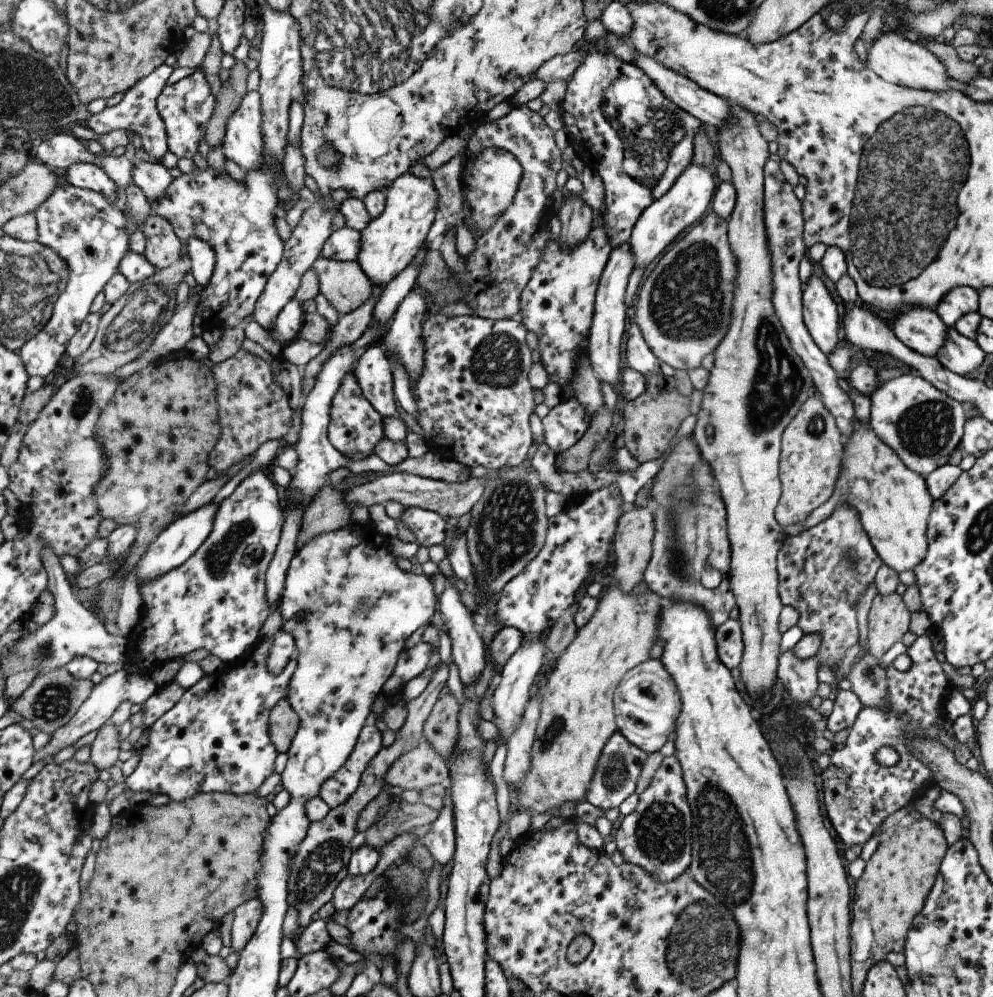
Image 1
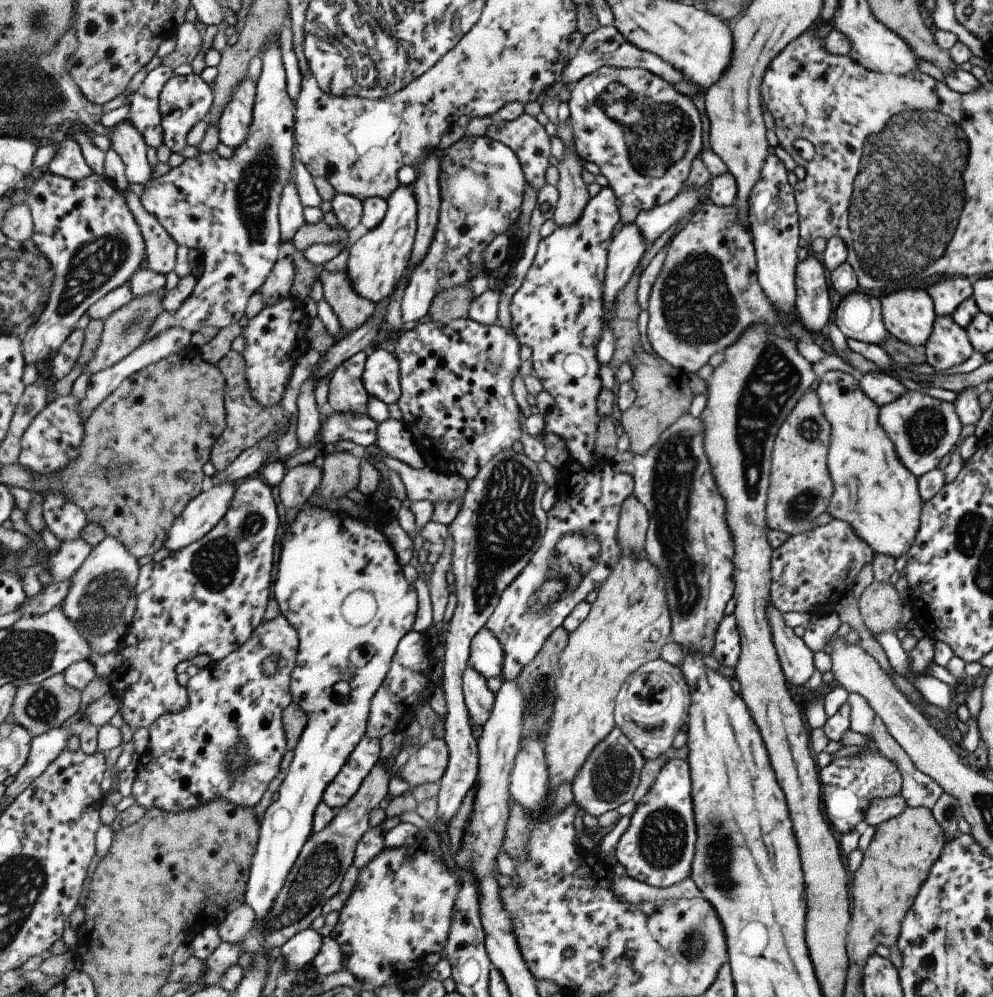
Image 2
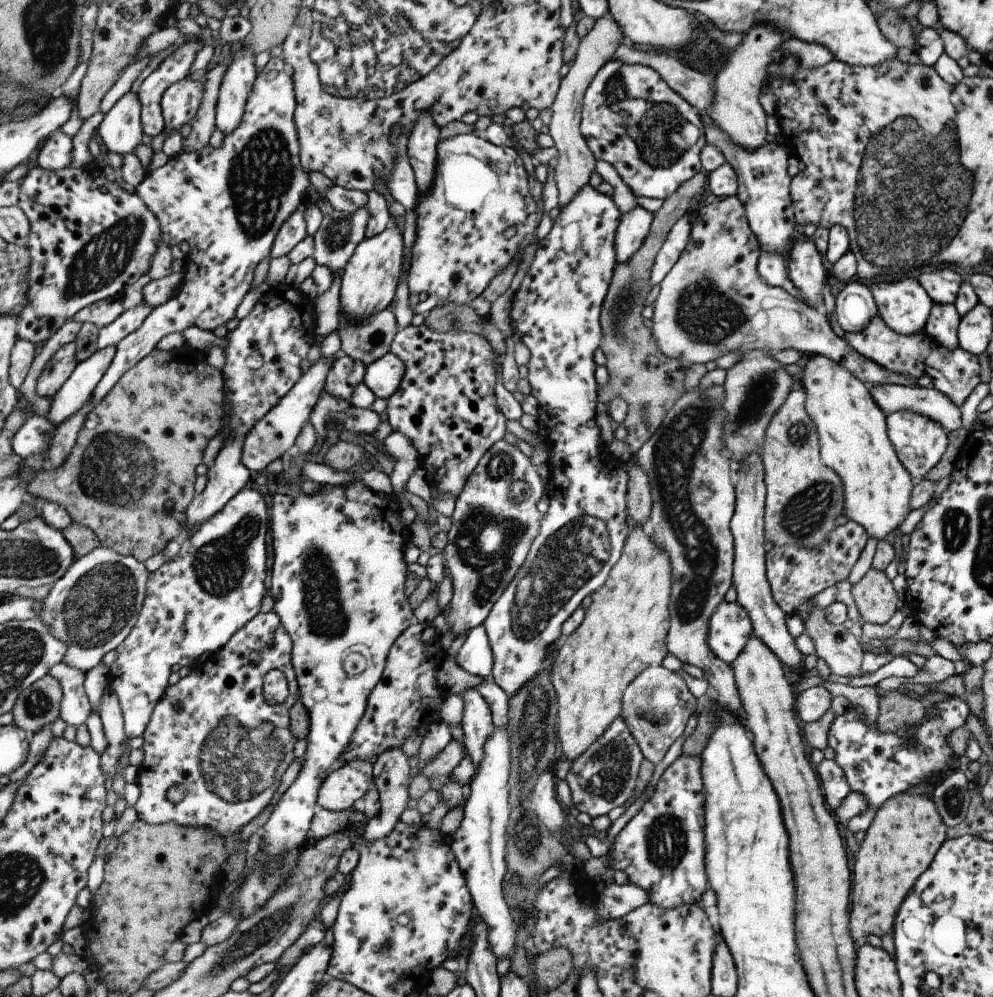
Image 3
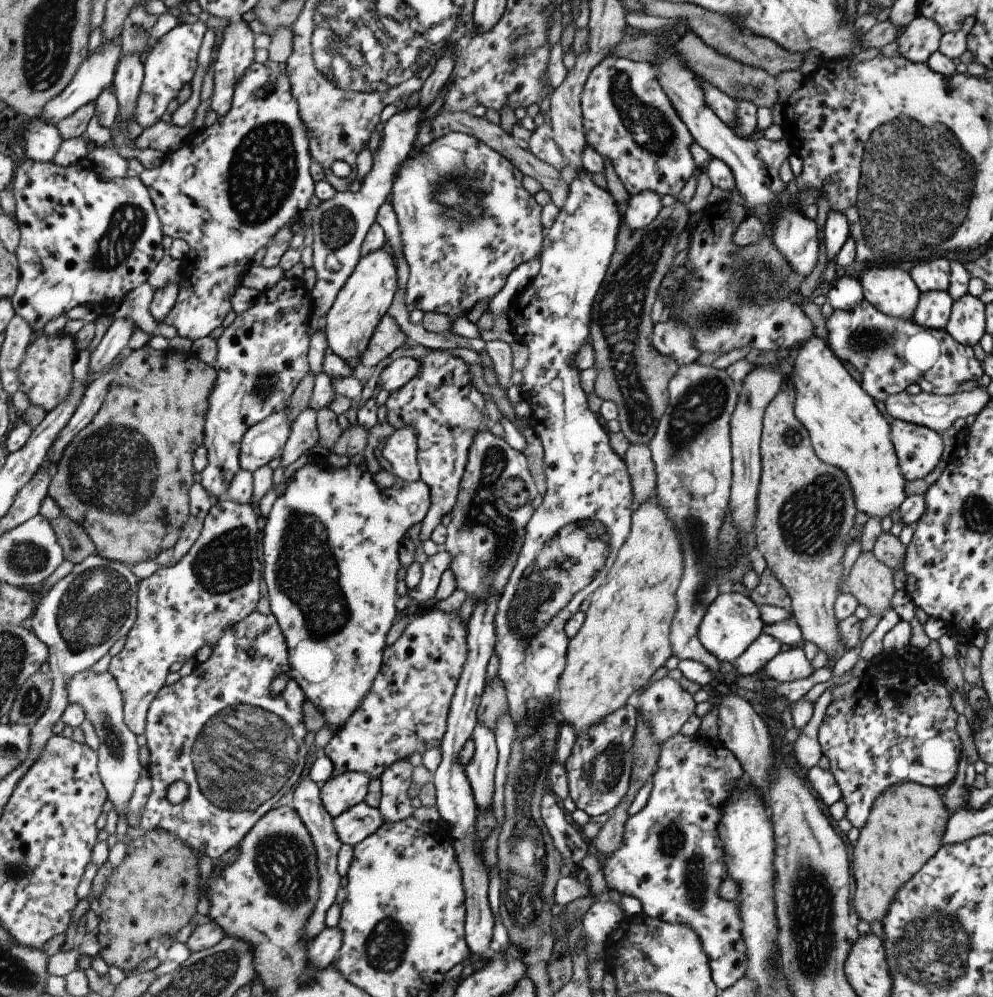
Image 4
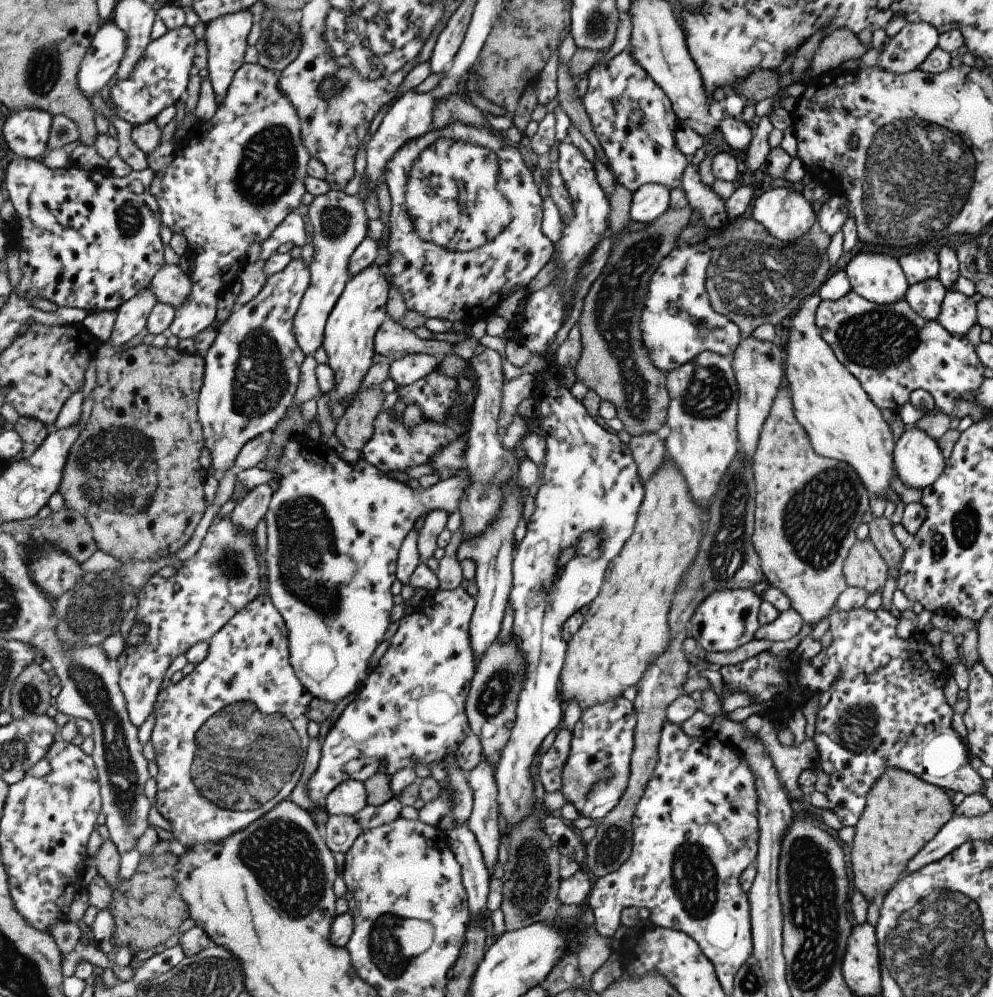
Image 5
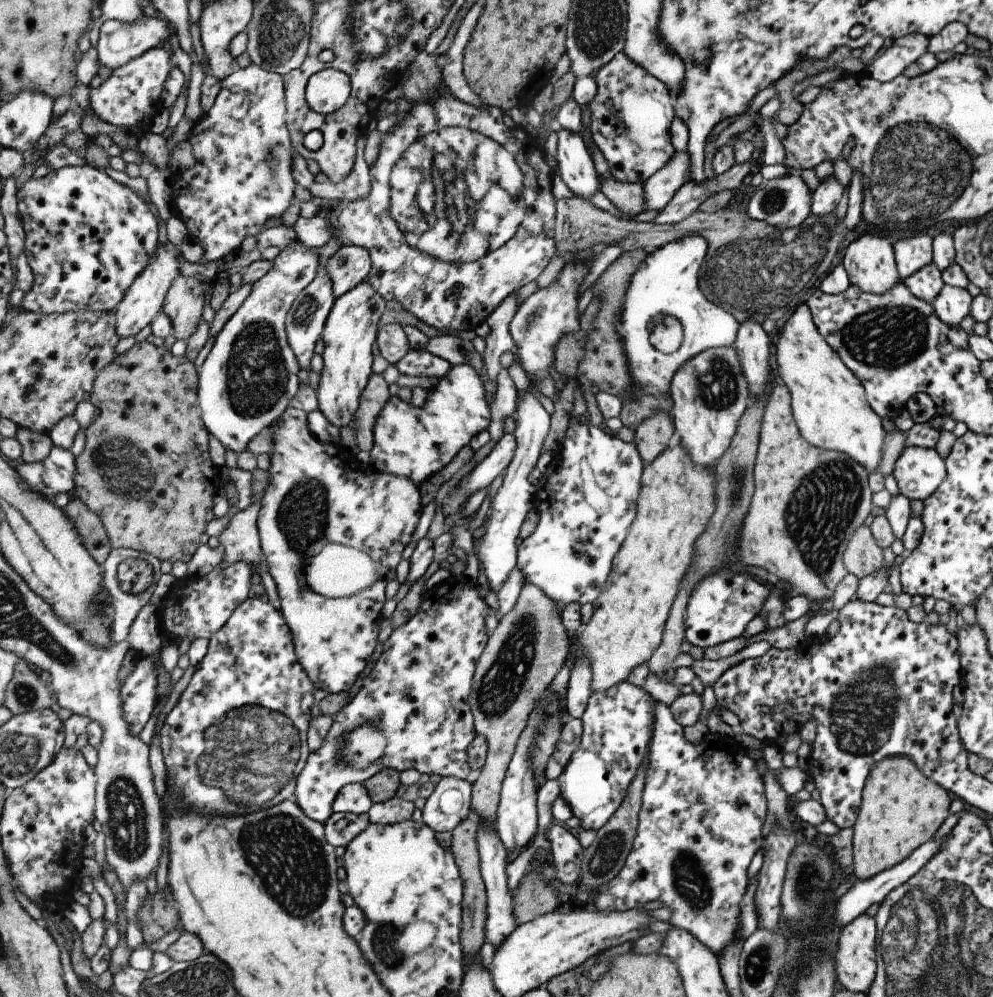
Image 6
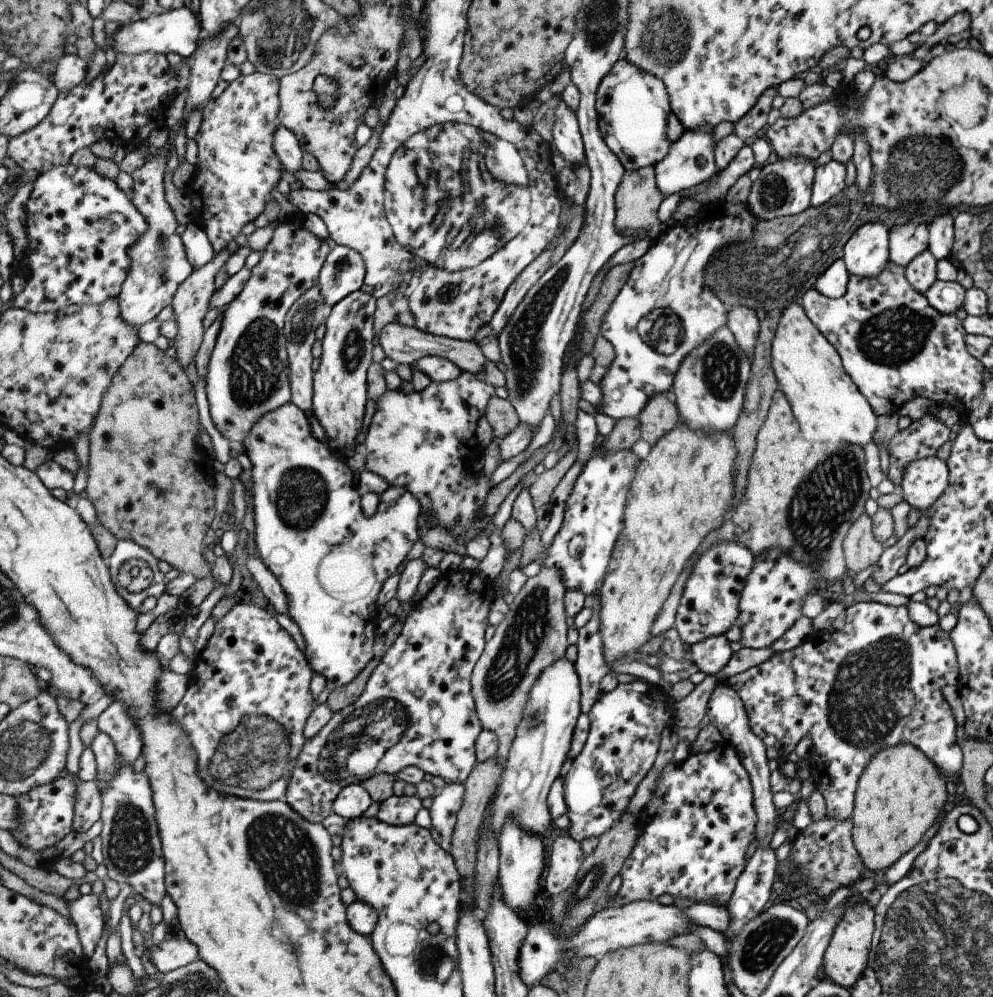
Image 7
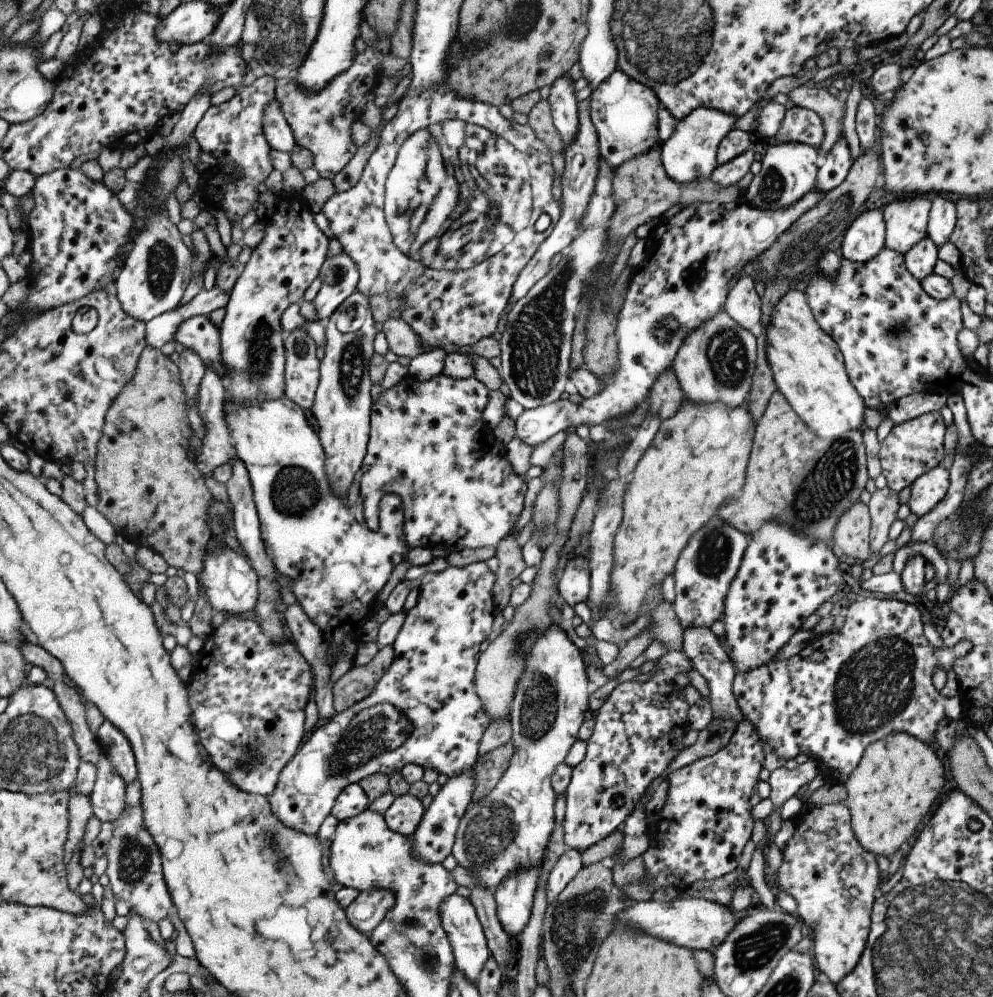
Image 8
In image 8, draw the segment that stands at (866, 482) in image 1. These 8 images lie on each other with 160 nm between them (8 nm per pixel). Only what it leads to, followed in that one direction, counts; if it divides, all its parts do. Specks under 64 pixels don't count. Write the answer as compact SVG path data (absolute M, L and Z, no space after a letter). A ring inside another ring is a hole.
M789 289L773 307L770 323L764 332L766 344L766 359L772 372L772 379L776 390L779 391L795 411L795 414L816 434L819 438L830 441L839 438L848 430L858 430L863 425L863 399L857 394L854 386L851 386L847 378L842 354L839 352L833 339L819 328L815 317L808 305L805 292Z

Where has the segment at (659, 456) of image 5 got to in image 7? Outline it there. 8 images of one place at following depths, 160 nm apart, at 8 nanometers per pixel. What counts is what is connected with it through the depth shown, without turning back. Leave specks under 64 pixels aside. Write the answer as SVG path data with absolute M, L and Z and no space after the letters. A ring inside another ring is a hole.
M665 393L651 395L651 398L648 398L648 401L637 417L640 424L640 437L645 442L648 442L651 447L662 434L668 433L679 422L678 410L675 403L669 401L665 397Z

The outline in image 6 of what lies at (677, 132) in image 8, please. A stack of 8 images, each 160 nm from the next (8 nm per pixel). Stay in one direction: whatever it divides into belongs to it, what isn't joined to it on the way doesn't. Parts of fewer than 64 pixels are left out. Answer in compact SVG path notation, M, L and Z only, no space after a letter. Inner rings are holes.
M675 151L673 156L643 182L644 210L661 210L671 197L690 180L688 152Z

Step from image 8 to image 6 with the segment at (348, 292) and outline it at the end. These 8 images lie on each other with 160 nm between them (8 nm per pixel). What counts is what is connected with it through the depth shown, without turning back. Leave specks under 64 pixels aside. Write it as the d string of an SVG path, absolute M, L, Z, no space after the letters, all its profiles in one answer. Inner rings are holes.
M343 245L326 264L336 300L357 288L373 272L372 256L365 247Z

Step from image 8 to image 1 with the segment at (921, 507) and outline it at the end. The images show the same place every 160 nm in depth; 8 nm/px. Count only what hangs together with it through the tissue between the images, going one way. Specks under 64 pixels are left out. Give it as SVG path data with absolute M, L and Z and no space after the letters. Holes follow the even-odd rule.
M901 375L881 382L876 390L868 396L871 400L868 425L900 459L901 462L917 474L929 474L932 470L947 463L948 456L959 448L966 416L961 405L921 377Z

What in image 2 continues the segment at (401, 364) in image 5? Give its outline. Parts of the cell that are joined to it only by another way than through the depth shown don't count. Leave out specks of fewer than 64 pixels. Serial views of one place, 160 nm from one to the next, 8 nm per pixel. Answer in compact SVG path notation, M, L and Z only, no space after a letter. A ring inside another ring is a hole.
M387 348L369 352L363 382L369 396L387 404L396 403L403 394L399 359Z

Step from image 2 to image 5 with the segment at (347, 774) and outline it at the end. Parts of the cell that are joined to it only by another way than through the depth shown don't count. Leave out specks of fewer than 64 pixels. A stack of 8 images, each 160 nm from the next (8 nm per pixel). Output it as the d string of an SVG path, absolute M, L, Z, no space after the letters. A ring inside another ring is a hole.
M355 778L343 781L327 797L330 815L356 815L368 805L366 783Z

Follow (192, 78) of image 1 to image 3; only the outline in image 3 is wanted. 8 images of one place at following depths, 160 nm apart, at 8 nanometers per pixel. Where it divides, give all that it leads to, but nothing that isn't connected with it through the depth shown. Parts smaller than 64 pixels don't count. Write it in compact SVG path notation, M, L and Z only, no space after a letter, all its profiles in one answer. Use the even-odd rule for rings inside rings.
M185 78L166 91L162 99L162 110L166 126L164 133L167 138L173 132L181 132L183 126L195 120L205 96L204 79L193 81Z

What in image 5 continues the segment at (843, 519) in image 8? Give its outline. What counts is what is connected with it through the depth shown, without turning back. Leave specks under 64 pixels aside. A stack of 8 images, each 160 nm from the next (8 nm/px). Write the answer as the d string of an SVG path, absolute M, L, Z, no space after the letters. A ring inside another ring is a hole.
M867 539L855 541L843 561L842 573L847 587L864 588L871 594L883 587L888 566L873 543Z

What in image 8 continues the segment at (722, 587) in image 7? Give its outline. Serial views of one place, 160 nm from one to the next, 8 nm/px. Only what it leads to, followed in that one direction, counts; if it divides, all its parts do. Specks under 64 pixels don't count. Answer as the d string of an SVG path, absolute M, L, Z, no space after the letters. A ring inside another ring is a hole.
M717 514L711 515L706 523L689 537L686 545L678 554L672 572L675 592L672 609L682 629L687 627L709 627L713 621L722 618L724 596L739 568L746 542L747 536L734 529L729 523L722 521Z

